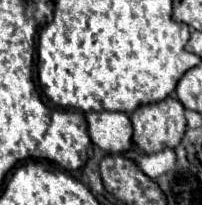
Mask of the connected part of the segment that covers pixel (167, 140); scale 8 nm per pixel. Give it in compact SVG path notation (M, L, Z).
M174 97L140 105L130 115L130 121L134 125L134 143L146 155L168 147L174 149L186 131L184 107Z

